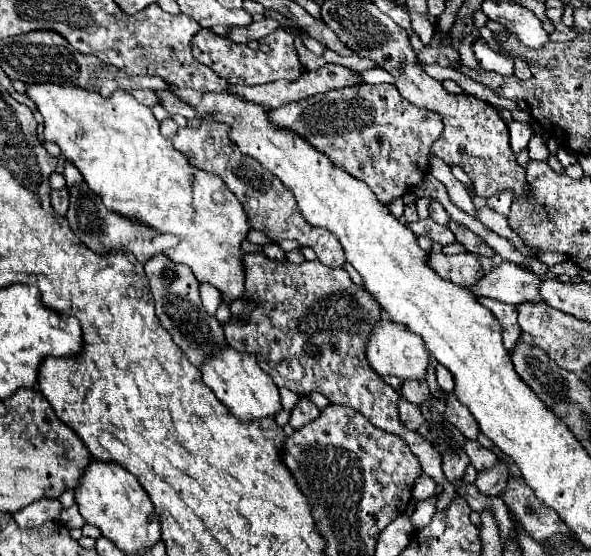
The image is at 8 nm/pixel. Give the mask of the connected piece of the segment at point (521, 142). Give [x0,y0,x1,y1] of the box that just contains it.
[508,121,532,153]

